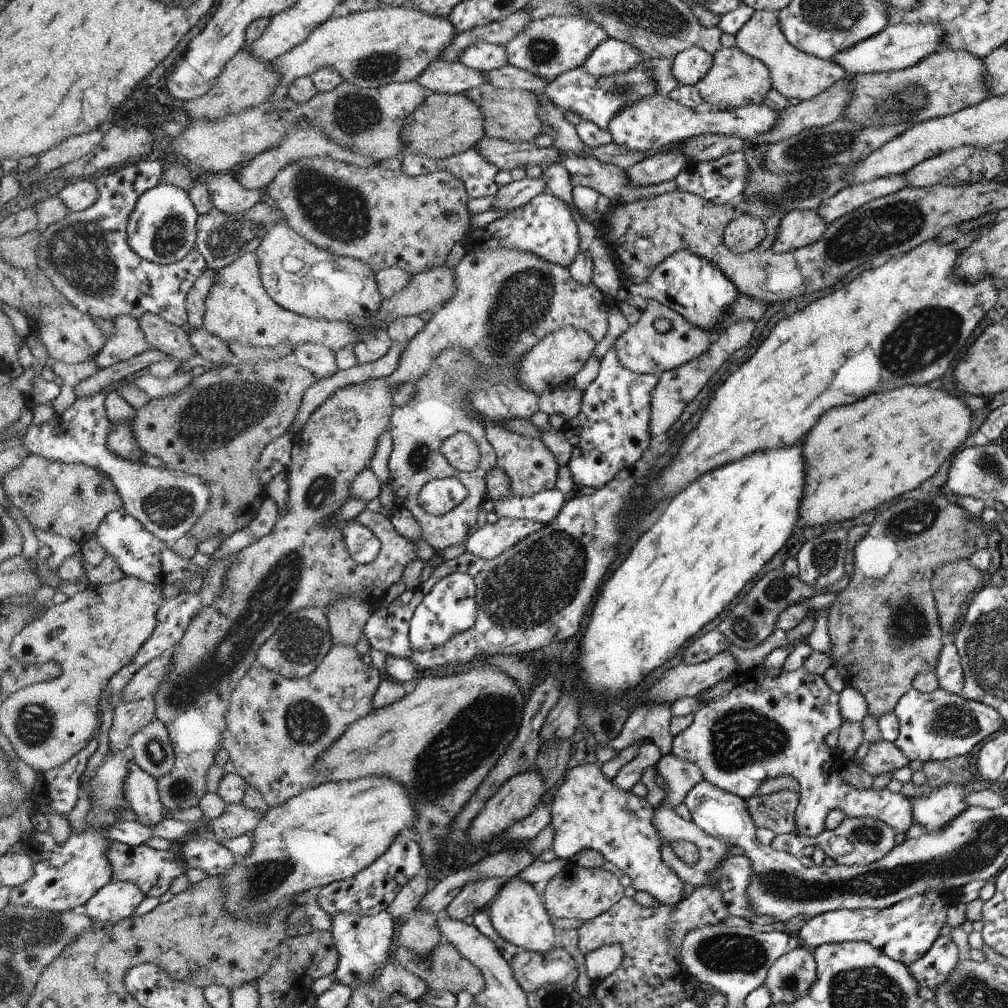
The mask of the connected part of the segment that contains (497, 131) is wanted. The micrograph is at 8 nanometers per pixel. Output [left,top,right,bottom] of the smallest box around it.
[464,83,548,143]

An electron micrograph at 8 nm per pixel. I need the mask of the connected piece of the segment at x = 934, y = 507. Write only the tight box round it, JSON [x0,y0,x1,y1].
[828,492,987,720]

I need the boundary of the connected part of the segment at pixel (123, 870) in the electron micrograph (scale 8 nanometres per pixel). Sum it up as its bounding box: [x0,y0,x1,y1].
[108,841,187,897]

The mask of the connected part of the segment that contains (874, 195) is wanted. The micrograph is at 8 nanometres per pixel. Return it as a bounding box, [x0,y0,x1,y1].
[817,175,907,225]

